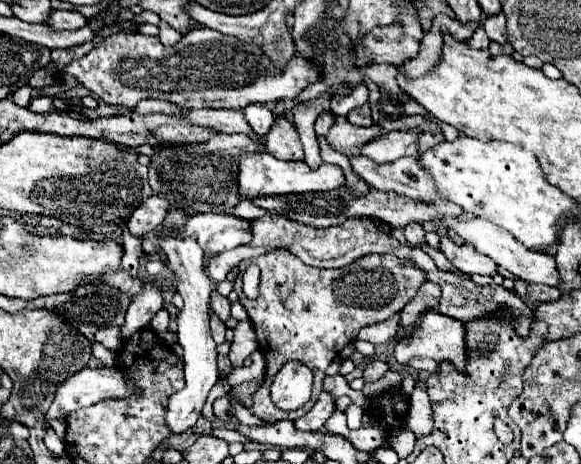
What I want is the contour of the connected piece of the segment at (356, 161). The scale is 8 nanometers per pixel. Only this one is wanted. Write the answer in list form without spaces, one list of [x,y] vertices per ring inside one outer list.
[[[359,155],[351,157],[351,167],[373,189],[401,193],[417,201],[445,199],[439,197],[439,193],[435,193],[435,183],[431,181],[431,173],[427,173],[427,169],[419,165],[417,157],[401,157],[397,161],[377,165],[367,157]]]

